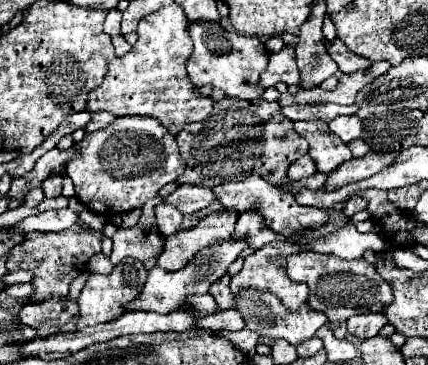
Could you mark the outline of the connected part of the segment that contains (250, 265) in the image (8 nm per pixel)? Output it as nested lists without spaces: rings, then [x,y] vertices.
[[[273,241],[273,243],[267,243],[263,245],[259,251],[255,251],[253,255],[249,255],[245,259],[245,265],[243,269],[231,279],[231,291],[233,291],[233,297],[245,289],[245,287],[253,287],[253,289],[261,289],[261,291],[271,291],[275,293],[287,307],[299,307],[301,303],[307,301],[307,295],[309,295],[309,289],[305,283],[293,283],[291,279],[287,279],[285,275],[285,257],[287,255],[293,255],[293,253],[301,253],[303,249],[295,243],[289,243],[289,241]]]

